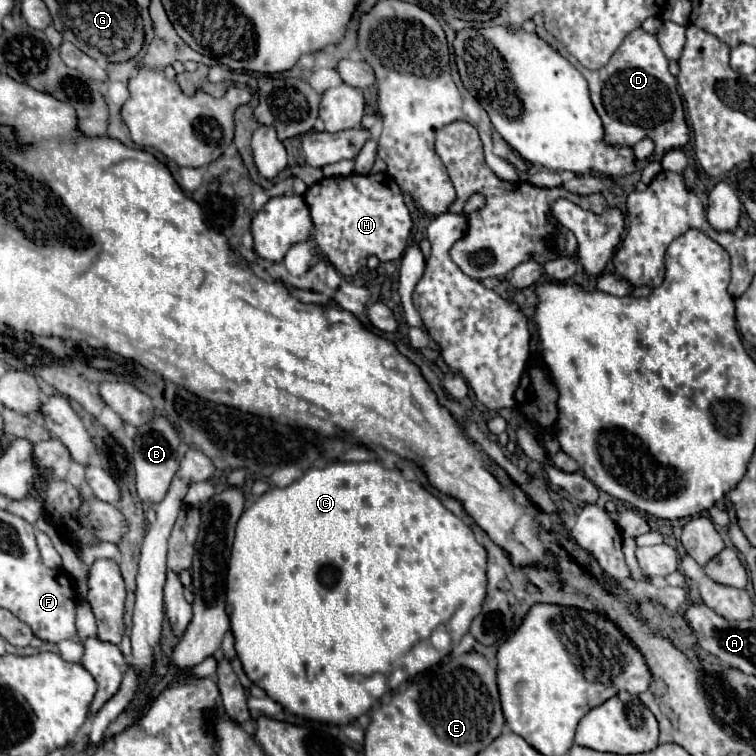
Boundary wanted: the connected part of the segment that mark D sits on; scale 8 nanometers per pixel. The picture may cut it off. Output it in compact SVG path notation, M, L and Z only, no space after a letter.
M536 15L536 33L540 39L544 39L550 47L554 47L564 59L568 59L588 81L590 85L590 97L592 103L604 123L606 129L606 141L610 145L636 145L644 137L652 137L656 143L654 153L664 155L670 149L682 149L690 141L690 129L686 125L682 99L676 91L676 77L668 71L668 59L662 53L658 39L644 29L634 29L622 45L616 49L616 53L610 57L610 61L598 69L590 71L584 69L546 29L544 29L544 17Z

